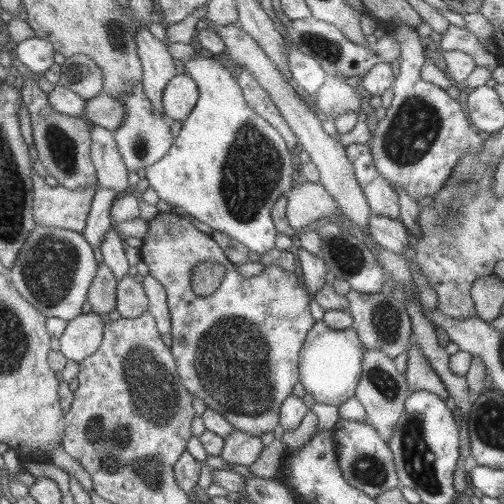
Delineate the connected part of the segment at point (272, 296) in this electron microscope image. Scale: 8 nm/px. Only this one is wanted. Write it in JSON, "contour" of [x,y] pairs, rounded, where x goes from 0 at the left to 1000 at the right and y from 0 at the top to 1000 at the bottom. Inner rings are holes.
{"contour":[[[321,409],[312,429],[296,438],[294,458],[280,476],[280,516],[296,528],[296,544],[317,560],[331,583],[339,627],[339,700],[369,774],[401,792],[409,808],[433,817],[464,851],[508,867],[544,857],[556,835],[562,794],[577,784],[579,770],[593,758],[595,694],[609,659],[625,641],[613,613],[617,585],[611,585],[605,565],[591,562],[583,540],[546,524],[526,528],[516,546],[476,546],[413,456],[337,411]],[[413,516],[444,532],[442,560],[417,587],[393,587],[379,569],[379,544],[395,520]]]}

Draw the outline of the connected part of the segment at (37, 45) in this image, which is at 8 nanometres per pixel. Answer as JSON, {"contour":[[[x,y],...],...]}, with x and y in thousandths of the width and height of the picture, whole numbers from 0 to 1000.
{"contour":[[[79,73],[38,83],[30,95],[32,111],[58,141],[87,149],[109,127],[105,87]]]}

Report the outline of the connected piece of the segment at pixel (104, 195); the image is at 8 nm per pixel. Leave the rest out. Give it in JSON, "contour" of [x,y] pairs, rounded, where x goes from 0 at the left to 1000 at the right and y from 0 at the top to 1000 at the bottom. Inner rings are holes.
{"contour":[[[194,369],[188,377],[181,417],[163,462],[181,488],[194,492],[208,474],[210,458],[228,448],[216,423],[224,397],[238,387],[236,381],[202,369]]]}

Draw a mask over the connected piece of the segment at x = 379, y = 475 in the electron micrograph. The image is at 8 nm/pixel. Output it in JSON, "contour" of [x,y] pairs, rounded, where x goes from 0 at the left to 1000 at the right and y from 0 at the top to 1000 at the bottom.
{"contour":[[[673,829],[657,859],[675,935],[694,964],[740,990],[766,972],[794,964],[774,889],[728,833],[702,837]]]}

